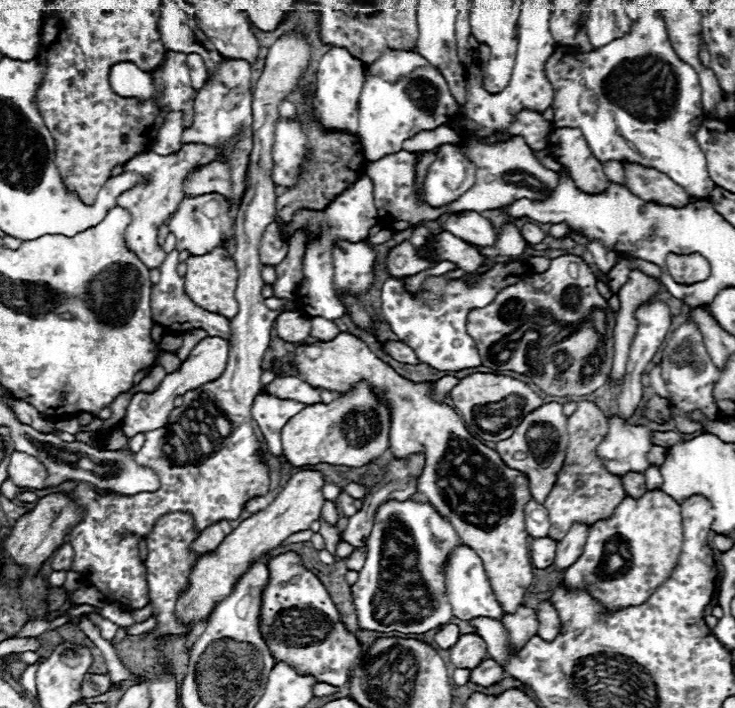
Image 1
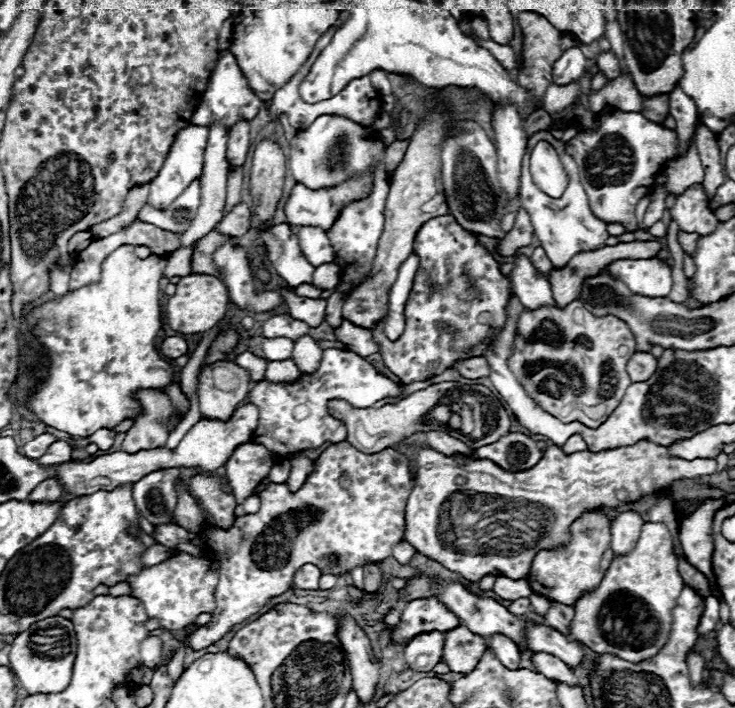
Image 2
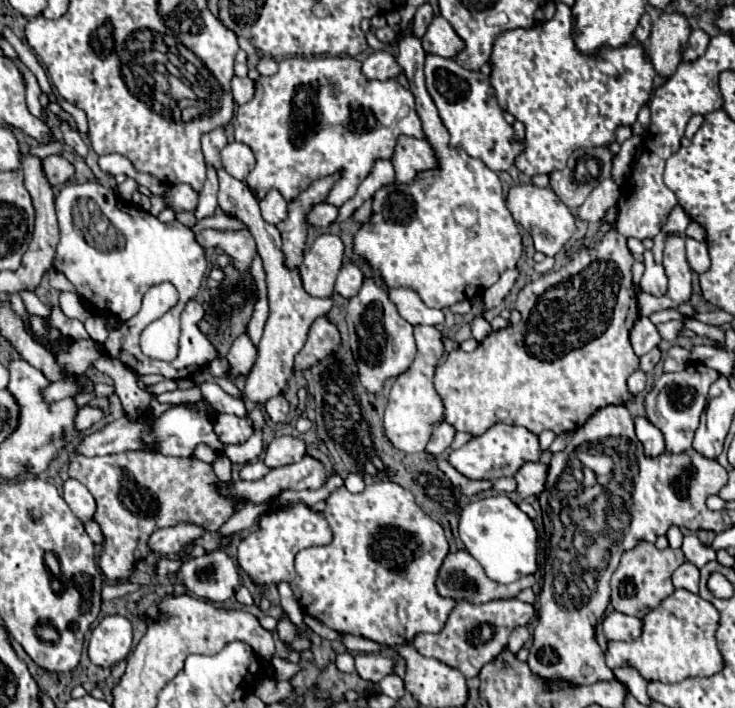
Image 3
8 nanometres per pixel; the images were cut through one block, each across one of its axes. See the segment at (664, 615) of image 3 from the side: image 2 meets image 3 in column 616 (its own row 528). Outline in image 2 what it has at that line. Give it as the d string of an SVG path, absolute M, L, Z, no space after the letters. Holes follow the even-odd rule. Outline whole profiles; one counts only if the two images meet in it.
M646 522L642 526L636 546L628 554L614 556L602 582L598 584L598 588L588 592L574 604L576 614L570 624L570 636L572 636L572 640L586 644L594 652L610 652L628 662L648 660L662 650L662 646L666 644L666 640L670 636L672 608L676 604L678 594L682 592L682 586L684 586L684 582L678 574L678 560L674 554L672 536L670 536L668 528L664 524Z

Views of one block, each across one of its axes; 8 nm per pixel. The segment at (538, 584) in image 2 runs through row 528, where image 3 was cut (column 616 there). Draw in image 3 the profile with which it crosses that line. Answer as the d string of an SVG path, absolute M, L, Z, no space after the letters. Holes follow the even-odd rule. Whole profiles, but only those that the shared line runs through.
M638 542L632 550L626 550L620 558L620 566L618 570L612 574L612 598L610 604L614 606L614 610L636 616L636 618L644 618L650 610L654 610L654 606L658 606L658 602L666 596L670 596L674 592L672 586L672 572L684 562L684 554L682 550L674 550L674 548L666 548L666 550L658 550L654 544L650 542Z

